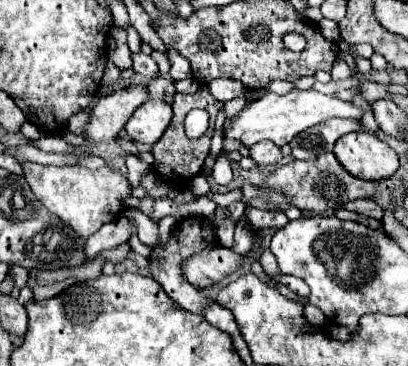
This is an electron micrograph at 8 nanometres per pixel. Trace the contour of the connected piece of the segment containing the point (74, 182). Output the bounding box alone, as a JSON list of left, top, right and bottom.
[21,164,130,239]

